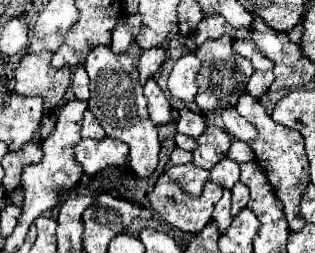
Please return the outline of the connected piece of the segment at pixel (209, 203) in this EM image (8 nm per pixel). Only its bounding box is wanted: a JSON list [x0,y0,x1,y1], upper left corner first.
[149,174,223,234]

